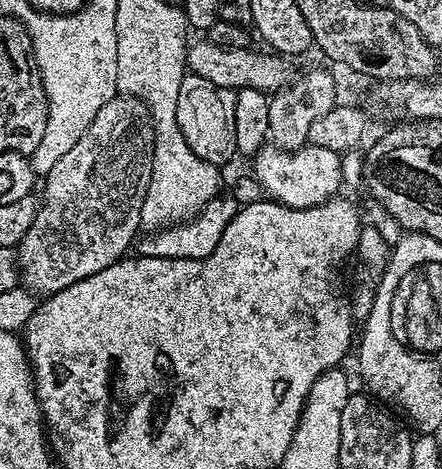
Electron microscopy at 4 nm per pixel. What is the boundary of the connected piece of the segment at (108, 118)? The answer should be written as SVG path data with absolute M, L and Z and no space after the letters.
M118 92L91 119L91 127L83 131L79 143L44 174L45 194L40 194L35 221L16 246L20 284L34 295L58 293L63 287L71 287L71 283L79 283L87 275L95 275L126 256L133 236L135 241L141 229L143 199L151 183L154 155L155 127L147 103L129 93Z

